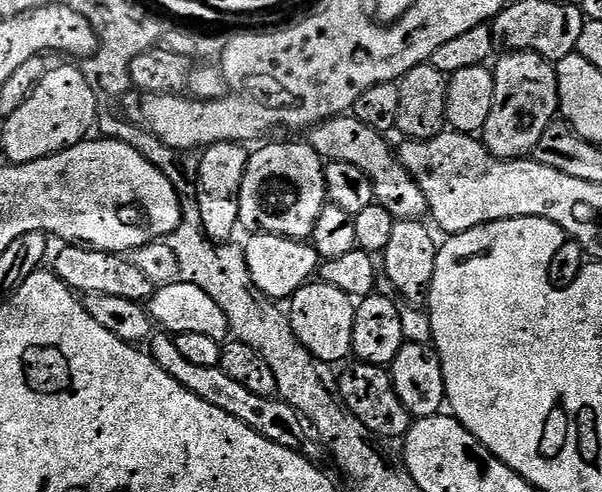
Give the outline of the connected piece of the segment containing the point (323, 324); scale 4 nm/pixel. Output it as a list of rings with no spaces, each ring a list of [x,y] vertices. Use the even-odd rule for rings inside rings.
[[[309,282],[290,297],[289,319],[297,338],[318,360],[332,366],[339,366],[346,356],[352,355],[353,318],[356,301],[349,294],[322,282]]]

